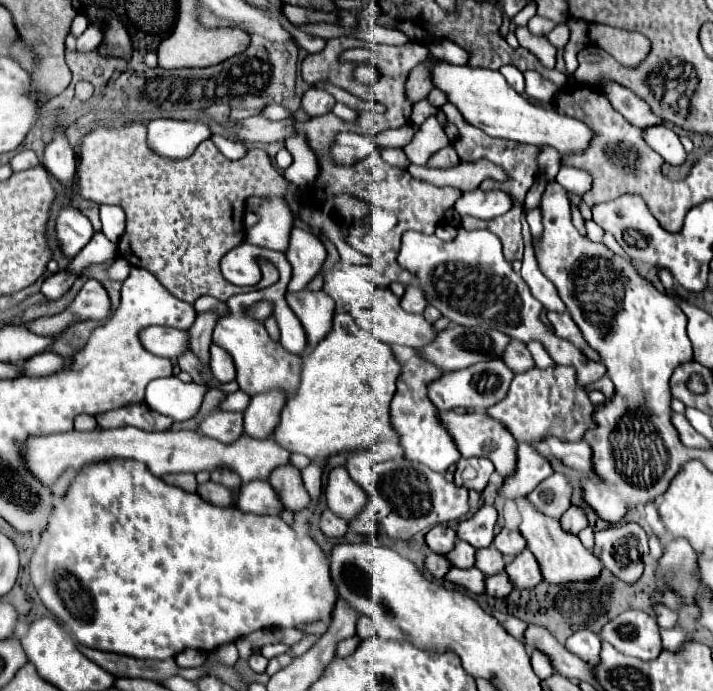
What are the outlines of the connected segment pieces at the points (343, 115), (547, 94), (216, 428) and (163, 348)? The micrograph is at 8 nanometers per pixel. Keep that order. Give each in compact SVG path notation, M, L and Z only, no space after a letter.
M335 103L333 113L335 113L341 121L345 121L345 123L349 123L349 121L357 121L357 113L355 113L353 109L349 109L349 107L345 107L345 105L341 105L341 103Z
M526 71L523 74L525 78L525 93L529 97L539 99L539 101L551 101L555 97L557 87L551 81L539 77L539 73L535 73L535 71Z
M211 411L199 425L201 433L205 433L211 439L231 443L237 441L243 435L243 413L233 411Z
M145 327L139 331L141 345L157 357L179 357L179 353L189 349L187 331L177 331L171 327Z

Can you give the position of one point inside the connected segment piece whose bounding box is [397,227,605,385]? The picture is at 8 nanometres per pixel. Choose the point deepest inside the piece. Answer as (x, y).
(468, 280)

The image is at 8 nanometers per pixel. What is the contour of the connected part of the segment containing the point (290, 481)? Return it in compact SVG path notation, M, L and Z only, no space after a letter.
M293 465L283 467L283 469L275 469L275 473L271 473L271 477L269 477L269 483L275 489L275 493L279 495L281 503L287 511L299 513L309 507L311 499L309 499L307 491L303 489L299 469L295 469Z

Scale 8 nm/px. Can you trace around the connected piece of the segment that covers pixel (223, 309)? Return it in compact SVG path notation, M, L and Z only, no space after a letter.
M201 297L201 299L197 299L195 301L195 311L197 311L197 315L209 313L209 311L217 313L217 317L227 317L229 315L227 305L221 303L221 301L217 301L215 297Z

